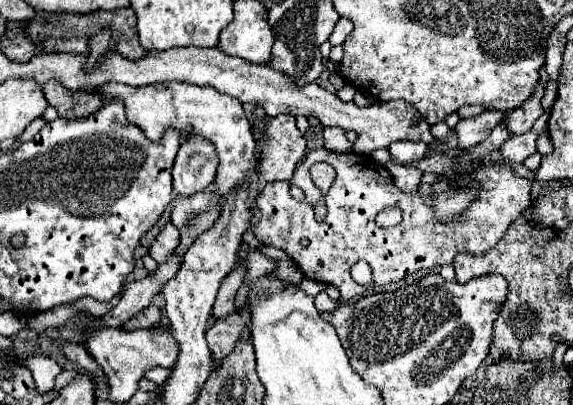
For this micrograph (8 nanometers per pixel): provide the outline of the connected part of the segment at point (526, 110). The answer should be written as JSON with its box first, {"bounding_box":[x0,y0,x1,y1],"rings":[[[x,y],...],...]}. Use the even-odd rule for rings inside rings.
{"bounding_box":[502,85,544,135],"rings":[[[538,85],[534,95],[522,107],[506,113],[502,123],[510,135],[524,135],[532,129],[536,119],[542,115],[542,105],[540,105],[542,95],[544,95],[544,89],[542,89],[542,85]]]}

